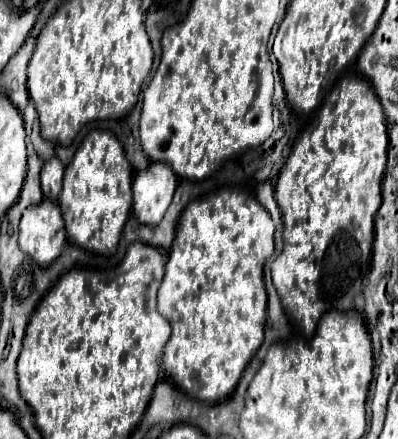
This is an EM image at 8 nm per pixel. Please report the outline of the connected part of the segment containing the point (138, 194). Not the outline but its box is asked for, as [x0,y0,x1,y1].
[133,162,177,224]

